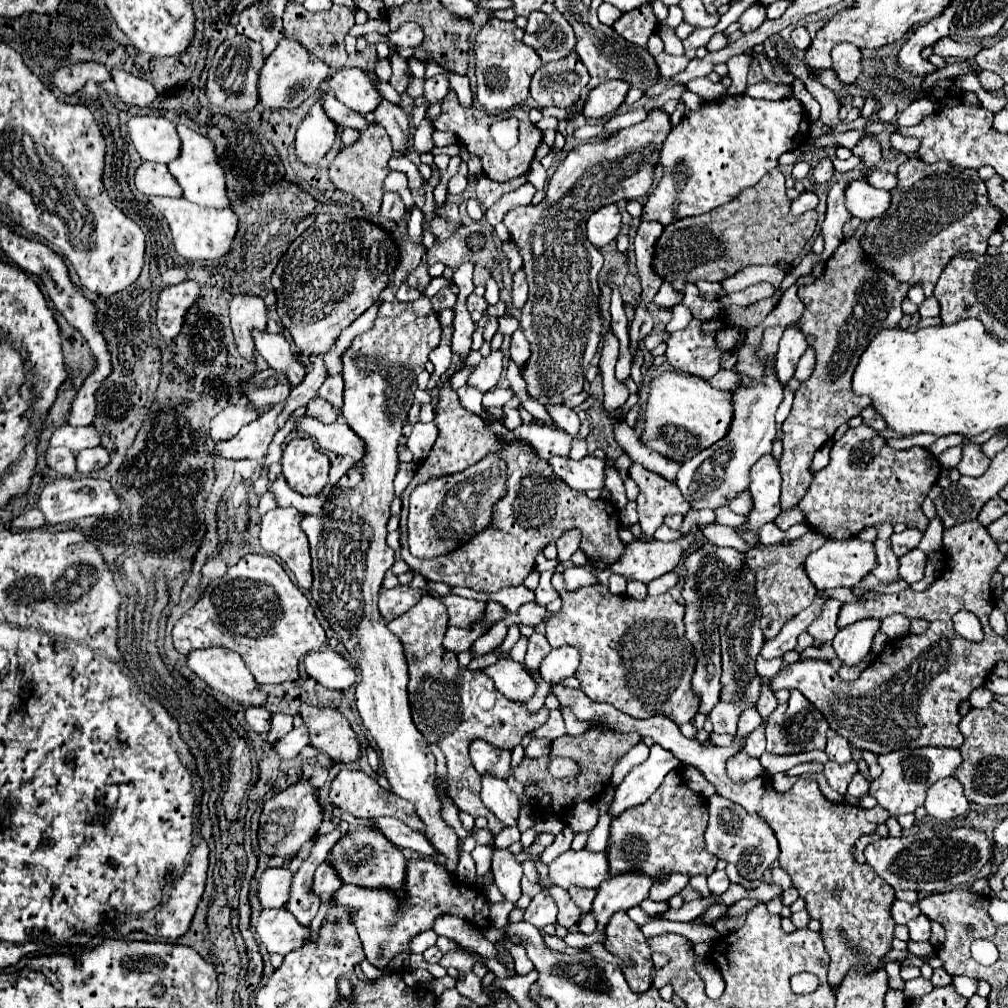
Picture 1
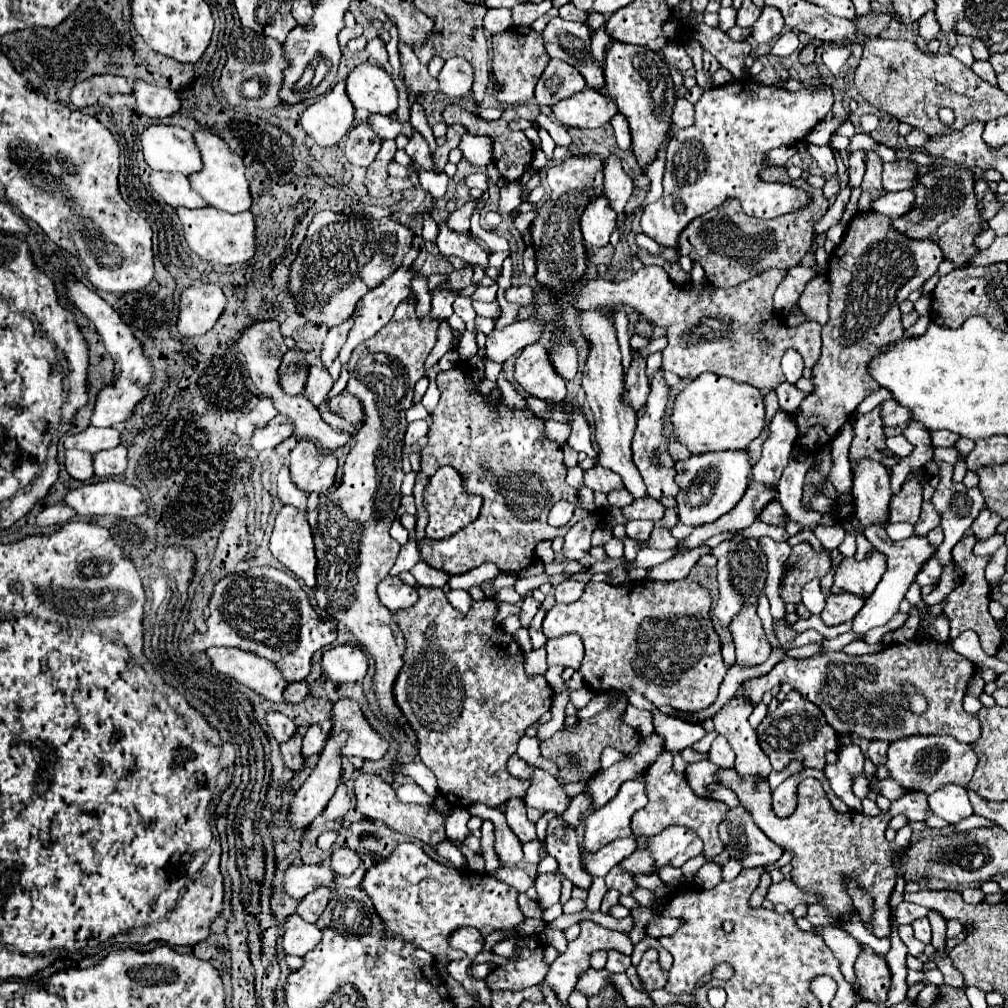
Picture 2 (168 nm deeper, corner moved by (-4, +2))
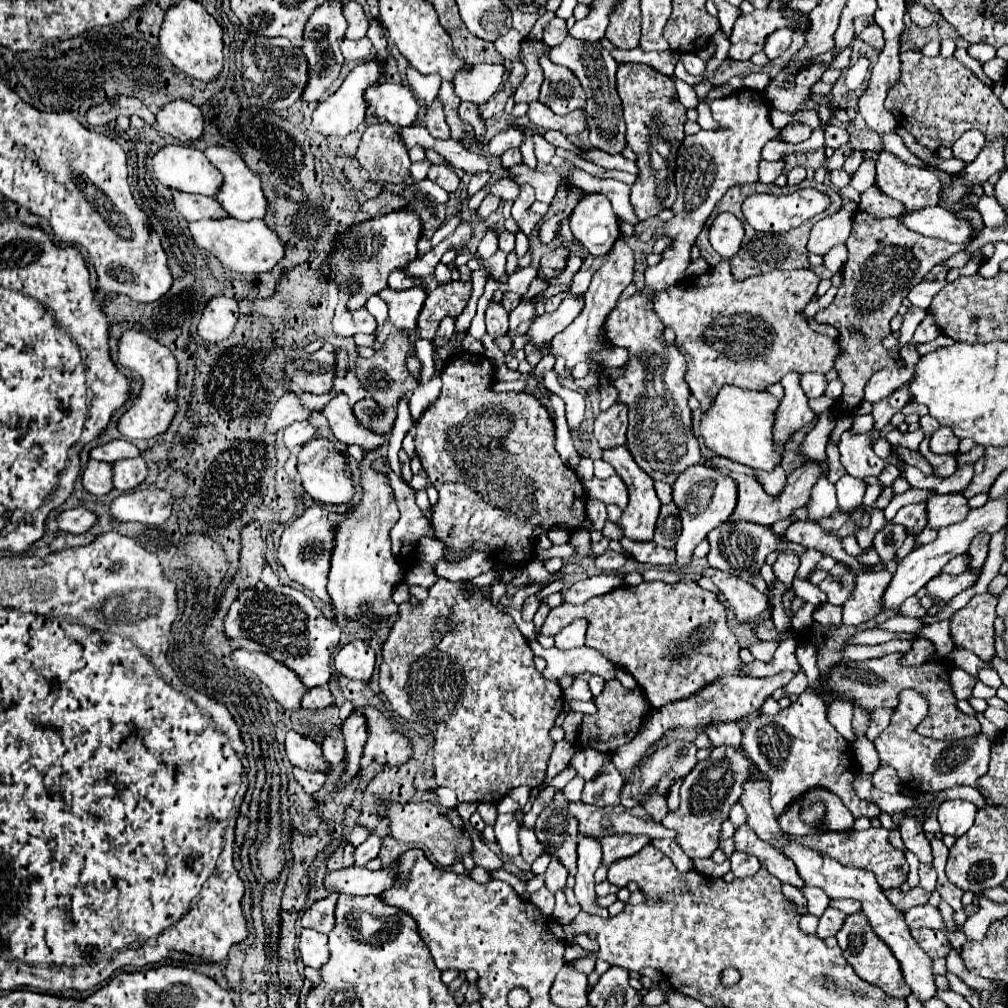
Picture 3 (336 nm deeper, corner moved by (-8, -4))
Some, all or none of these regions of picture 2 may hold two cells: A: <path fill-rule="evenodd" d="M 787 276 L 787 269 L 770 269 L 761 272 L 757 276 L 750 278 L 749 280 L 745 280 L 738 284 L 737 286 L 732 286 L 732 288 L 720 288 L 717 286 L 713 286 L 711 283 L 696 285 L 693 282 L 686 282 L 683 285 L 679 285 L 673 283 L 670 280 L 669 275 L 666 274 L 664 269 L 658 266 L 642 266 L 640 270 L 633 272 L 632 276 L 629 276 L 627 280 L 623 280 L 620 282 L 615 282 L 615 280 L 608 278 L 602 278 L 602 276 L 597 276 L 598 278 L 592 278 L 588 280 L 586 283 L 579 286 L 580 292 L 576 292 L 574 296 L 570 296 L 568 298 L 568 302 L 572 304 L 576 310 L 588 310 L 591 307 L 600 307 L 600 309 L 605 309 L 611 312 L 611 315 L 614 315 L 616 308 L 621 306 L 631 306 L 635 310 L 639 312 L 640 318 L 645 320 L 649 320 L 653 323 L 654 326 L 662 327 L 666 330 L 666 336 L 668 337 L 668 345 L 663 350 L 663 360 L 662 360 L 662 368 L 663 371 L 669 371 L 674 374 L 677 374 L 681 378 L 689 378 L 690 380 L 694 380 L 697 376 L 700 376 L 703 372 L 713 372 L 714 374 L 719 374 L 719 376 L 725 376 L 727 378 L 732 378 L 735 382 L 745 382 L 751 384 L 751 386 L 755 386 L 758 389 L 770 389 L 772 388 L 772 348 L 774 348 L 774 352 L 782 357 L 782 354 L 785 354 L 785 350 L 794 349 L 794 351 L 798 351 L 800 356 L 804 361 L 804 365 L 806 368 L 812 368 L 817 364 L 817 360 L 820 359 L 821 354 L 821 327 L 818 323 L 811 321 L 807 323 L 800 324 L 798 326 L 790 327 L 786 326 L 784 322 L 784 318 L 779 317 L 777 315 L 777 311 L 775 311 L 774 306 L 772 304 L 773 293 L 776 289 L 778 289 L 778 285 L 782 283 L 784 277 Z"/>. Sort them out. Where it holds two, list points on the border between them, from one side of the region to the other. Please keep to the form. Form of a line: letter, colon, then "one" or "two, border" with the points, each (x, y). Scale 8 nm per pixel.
A: one

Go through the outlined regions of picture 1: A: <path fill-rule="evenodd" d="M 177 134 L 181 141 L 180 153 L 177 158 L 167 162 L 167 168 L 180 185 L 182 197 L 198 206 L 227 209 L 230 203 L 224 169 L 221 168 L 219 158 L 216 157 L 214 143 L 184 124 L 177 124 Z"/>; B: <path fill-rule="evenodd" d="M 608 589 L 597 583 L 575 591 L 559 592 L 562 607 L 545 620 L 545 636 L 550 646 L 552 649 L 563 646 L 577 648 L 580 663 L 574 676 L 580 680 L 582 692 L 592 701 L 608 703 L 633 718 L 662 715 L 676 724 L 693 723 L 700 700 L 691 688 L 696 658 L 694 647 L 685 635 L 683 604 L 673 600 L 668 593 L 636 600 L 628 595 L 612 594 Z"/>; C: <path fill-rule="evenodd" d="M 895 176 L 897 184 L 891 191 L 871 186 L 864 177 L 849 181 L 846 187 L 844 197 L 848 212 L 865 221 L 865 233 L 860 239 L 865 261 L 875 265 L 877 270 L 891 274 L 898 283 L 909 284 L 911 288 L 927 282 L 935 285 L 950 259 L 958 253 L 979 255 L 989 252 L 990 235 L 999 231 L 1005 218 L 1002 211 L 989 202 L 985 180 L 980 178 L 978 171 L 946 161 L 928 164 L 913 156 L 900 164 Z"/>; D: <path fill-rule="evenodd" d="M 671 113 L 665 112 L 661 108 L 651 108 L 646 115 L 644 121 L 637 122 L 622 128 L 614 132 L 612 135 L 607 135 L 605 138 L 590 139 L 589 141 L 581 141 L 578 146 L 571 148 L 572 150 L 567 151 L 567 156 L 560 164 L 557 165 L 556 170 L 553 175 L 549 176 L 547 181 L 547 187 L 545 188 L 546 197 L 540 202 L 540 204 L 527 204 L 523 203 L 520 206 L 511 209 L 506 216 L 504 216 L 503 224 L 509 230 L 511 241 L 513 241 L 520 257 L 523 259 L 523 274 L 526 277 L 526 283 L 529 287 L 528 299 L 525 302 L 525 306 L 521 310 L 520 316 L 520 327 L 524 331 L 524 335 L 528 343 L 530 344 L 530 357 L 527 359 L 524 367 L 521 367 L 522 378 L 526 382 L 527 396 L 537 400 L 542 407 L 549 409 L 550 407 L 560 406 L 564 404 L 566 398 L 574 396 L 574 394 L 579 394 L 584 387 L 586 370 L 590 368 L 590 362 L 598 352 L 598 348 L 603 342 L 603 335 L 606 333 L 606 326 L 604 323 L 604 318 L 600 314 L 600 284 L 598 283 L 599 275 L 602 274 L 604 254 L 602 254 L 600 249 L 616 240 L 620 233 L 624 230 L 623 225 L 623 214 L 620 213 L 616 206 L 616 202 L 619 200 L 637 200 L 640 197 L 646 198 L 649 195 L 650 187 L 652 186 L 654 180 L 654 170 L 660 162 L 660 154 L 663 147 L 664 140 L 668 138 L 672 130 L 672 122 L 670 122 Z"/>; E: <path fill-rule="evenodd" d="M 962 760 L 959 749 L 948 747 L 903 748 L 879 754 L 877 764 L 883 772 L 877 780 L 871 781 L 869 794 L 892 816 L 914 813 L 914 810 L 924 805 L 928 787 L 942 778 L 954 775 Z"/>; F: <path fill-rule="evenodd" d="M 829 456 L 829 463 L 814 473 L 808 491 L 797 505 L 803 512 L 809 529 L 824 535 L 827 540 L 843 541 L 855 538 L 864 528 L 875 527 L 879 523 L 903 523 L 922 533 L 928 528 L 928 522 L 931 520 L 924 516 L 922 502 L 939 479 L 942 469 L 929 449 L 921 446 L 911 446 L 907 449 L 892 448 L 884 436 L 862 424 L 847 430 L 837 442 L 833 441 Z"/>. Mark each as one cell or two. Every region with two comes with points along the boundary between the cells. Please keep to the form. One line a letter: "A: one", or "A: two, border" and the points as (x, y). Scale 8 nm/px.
A: one
B: one
C: two, border (890, 191), (890, 202), (887, 209), (880, 215), (865, 221)
D: two, border (615, 204), (600, 207), (585, 223), (584, 232), (587, 239), (599, 249)
E: one
F: one

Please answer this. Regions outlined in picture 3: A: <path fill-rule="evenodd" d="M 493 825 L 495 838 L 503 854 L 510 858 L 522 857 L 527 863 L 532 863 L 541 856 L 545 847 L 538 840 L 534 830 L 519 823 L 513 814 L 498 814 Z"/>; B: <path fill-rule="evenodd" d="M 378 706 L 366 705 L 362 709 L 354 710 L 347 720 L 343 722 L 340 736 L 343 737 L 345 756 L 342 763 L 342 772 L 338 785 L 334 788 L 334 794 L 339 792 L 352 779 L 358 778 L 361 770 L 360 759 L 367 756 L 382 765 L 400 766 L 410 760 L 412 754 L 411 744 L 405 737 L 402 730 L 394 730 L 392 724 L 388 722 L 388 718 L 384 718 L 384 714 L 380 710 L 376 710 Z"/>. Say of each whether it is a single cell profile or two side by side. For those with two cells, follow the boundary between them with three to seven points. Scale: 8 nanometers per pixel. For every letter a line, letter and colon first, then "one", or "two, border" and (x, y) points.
A: two, border (521, 823), (517, 832), (521, 855)
B: two, border (361, 709), (360, 712), (364, 718), (367, 735), (362, 749), (363, 754)

